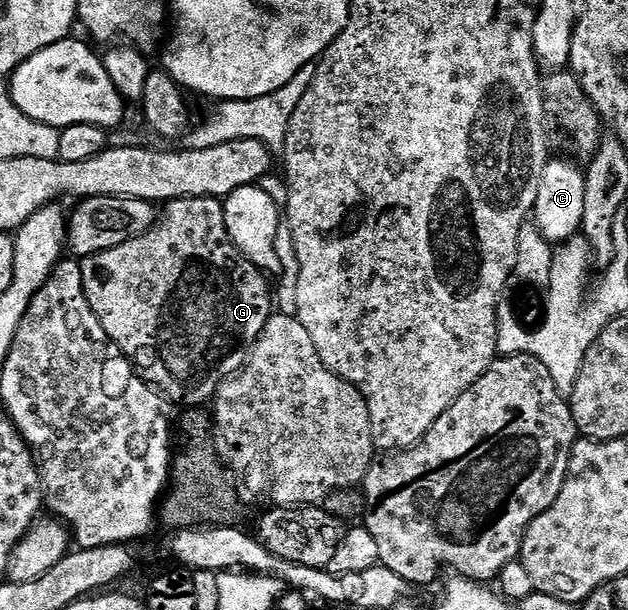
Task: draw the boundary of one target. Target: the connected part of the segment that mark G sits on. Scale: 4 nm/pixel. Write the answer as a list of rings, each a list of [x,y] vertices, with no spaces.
[[[189,197],[188,199],[171,199],[162,208],[161,214],[158,216],[157,222],[154,227],[145,232],[141,237],[133,237],[129,241],[125,241],[125,245],[117,245],[113,249],[105,249],[101,253],[96,255],[86,256],[82,260],[81,266],[83,268],[83,288],[85,289],[85,297],[89,301],[89,305],[93,309],[93,313],[97,317],[97,321],[101,321],[101,329],[105,329],[105,333],[108,335],[115,345],[121,349],[121,353],[127,356],[127,360],[131,362],[131,366],[135,368],[135,374],[138,378],[142,379],[144,383],[148,383],[151,387],[154,387],[159,392],[160,396],[166,397],[171,400],[172,404],[182,406],[187,409],[199,409],[204,405],[210,404],[214,400],[215,392],[219,390],[220,385],[225,382],[226,379],[230,379],[233,375],[238,375],[242,371],[243,367],[247,363],[247,356],[251,353],[251,346],[257,341],[257,337],[261,337],[261,333],[265,329],[265,325],[271,320],[273,314],[273,287],[266,283],[268,280],[264,278],[261,272],[258,271],[246,257],[243,256],[239,250],[232,245],[231,238],[229,237],[229,229],[225,229],[225,213],[223,212],[223,204],[220,200],[210,199],[209,197]]]

